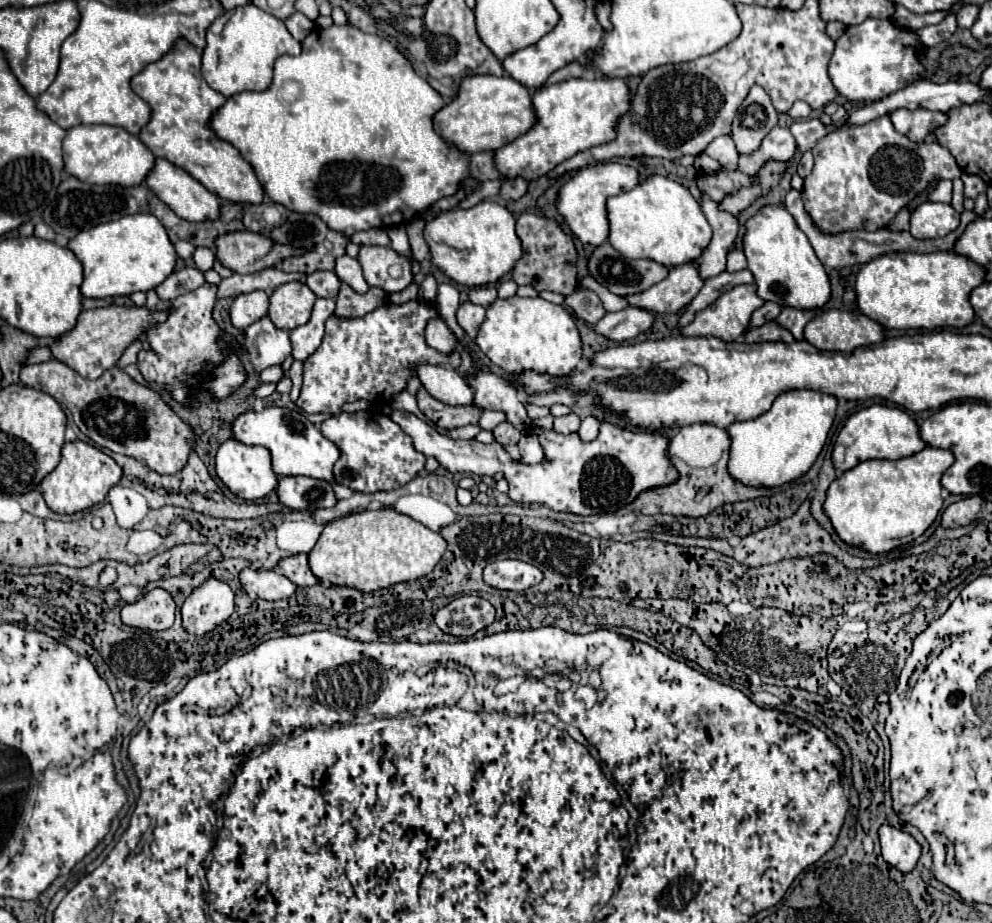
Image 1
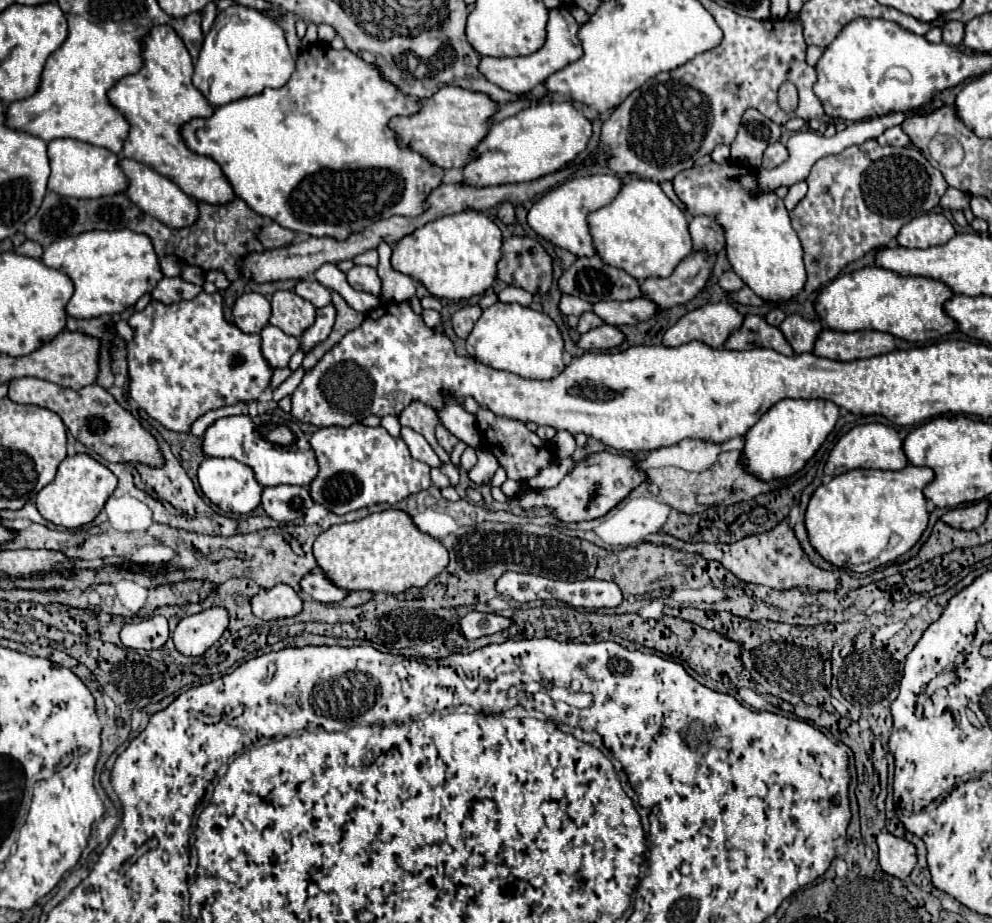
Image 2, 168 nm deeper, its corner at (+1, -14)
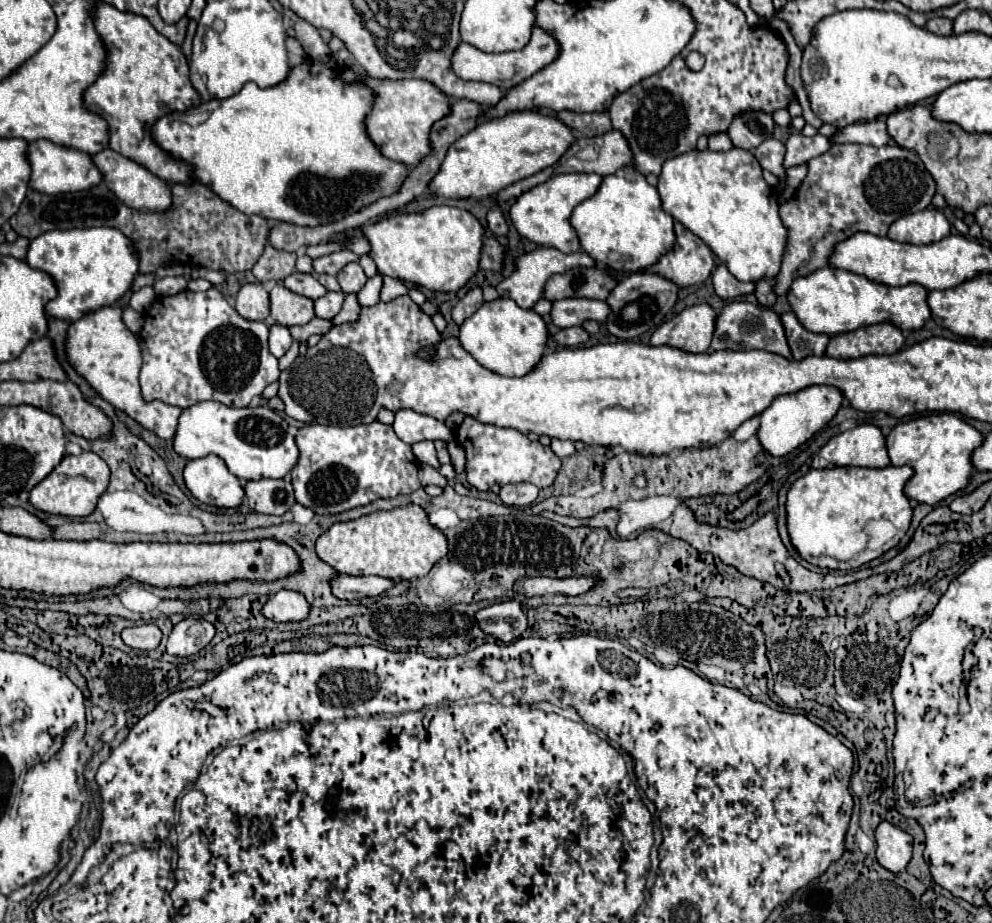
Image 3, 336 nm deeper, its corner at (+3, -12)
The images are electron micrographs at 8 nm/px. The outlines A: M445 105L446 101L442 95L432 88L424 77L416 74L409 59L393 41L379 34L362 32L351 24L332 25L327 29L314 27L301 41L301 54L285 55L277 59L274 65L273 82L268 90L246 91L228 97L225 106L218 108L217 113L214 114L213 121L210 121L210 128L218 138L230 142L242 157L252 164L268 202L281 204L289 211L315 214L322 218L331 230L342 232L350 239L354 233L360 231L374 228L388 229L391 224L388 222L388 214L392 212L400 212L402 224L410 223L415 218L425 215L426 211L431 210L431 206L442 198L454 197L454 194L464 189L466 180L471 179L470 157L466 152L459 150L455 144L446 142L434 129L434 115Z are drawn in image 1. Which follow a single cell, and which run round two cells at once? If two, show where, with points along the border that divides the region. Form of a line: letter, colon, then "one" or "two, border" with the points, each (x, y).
A: one

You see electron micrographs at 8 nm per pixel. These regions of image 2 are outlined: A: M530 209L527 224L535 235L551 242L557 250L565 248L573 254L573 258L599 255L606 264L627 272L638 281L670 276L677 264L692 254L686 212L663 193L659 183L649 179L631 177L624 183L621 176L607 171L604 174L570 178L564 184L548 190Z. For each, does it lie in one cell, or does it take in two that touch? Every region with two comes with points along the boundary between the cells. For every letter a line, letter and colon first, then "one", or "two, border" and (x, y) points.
A: two, border (623, 182), (608, 203), (594, 209), (586, 217), (585, 223), (596, 254)

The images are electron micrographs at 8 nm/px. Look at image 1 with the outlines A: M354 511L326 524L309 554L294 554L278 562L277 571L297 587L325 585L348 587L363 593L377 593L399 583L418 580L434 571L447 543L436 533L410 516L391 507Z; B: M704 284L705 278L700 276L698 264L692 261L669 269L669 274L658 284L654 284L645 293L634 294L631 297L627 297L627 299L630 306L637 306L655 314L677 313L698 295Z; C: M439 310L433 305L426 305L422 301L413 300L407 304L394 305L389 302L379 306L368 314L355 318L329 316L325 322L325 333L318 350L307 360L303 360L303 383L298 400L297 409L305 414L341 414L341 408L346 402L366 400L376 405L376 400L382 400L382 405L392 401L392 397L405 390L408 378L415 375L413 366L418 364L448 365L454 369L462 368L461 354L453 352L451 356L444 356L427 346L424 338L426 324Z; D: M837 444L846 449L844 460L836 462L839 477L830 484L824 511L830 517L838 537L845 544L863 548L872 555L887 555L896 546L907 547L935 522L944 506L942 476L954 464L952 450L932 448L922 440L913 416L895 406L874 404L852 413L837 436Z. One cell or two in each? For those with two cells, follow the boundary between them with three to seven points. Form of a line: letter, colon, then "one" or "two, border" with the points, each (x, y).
A: two, border (307, 554), (308, 567), (319, 583)
B: one
C: one
D: two, border (927, 445), (916, 453), (898, 459), (865, 459), (851, 469), (840, 473)

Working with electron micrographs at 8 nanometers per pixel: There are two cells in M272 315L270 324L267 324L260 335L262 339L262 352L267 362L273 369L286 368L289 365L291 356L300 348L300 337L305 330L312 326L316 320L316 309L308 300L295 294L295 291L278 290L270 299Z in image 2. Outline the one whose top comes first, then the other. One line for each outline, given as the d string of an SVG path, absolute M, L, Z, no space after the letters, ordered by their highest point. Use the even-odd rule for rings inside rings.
M278 290L270 299L272 315L270 323L289 336L300 337L316 320L316 309L295 291Z
M267 324L260 332L262 352L273 369L286 368L291 356L300 348L300 339L289 336L277 326Z

